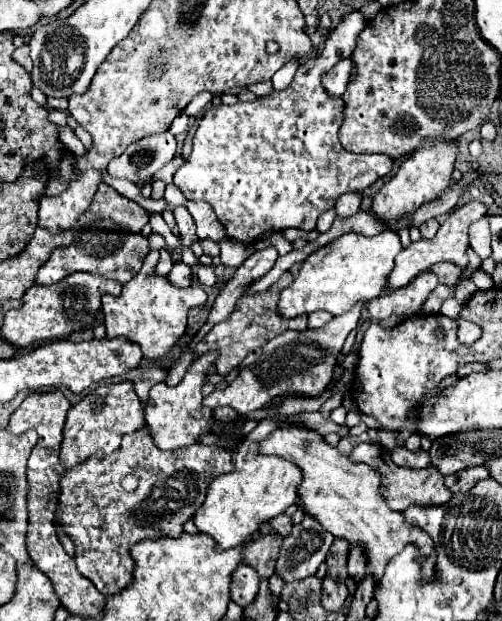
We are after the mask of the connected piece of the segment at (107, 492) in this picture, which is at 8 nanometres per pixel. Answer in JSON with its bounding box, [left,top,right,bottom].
[55,426,233,596]

